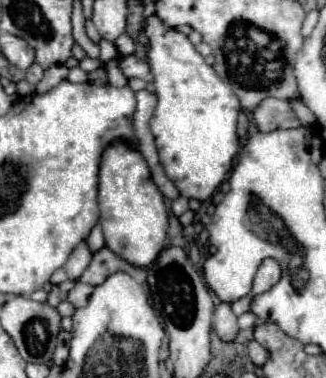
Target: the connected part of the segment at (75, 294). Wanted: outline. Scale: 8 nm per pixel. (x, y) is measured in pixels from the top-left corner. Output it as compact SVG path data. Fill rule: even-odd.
M76 283L70 291L68 291L68 301L74 305L74 307L84 307L90 293L92 293L92 285L86 285L86 283Z

